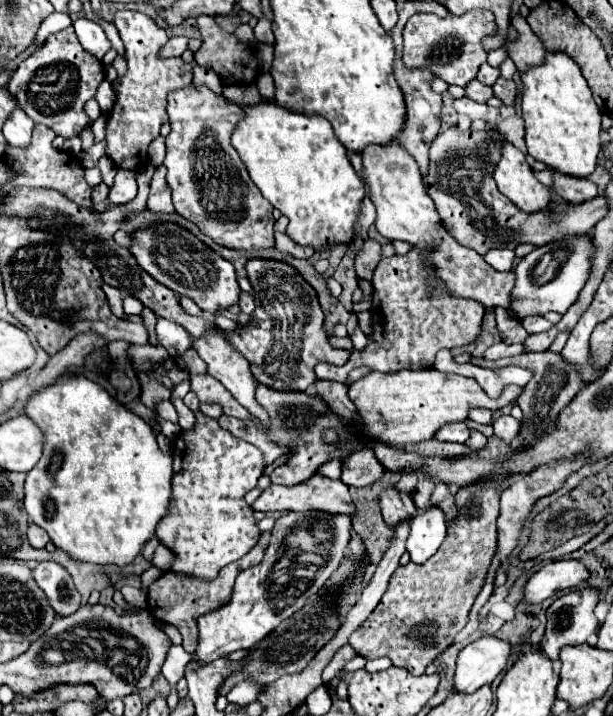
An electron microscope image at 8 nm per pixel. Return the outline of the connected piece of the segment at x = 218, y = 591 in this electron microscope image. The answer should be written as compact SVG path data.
M269 531L261 535L259 543L247 553L243 555L239 561L233 561L229 565L225 565L219 575L215 579L197 579L193 575L185 575L185 573L173 573L173 571L165 571L149 589L147 589L147 605L149 605L149 613L159 619L159 621L167 621L173 623L179 633L183 635L183 649L187 653L195 653L197 643L199 643L199 629L197 629L197 619L205 613L211 611L213 607L219 607L225 599L229 599L231 591L233 591L233 581L237 577L237 573L241 569L253 567L257 563L261 563L263 559L263 549L269 543Z

